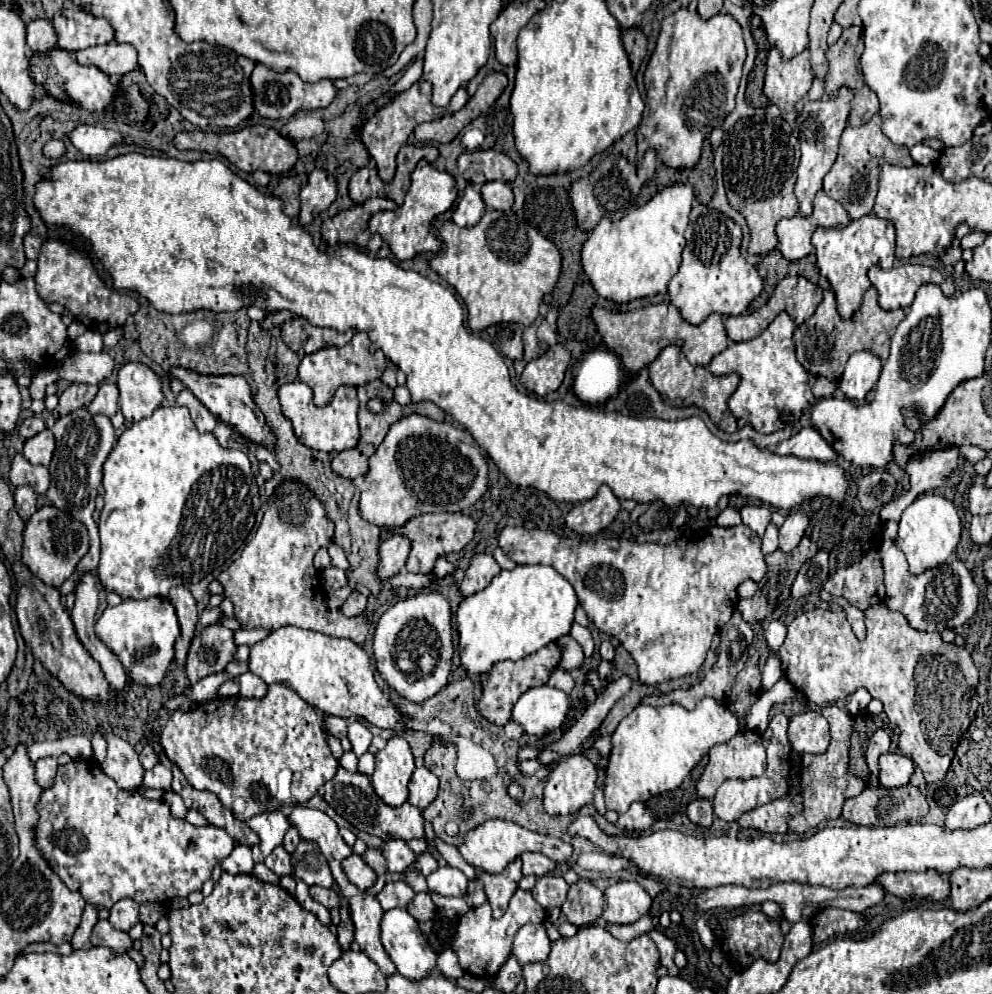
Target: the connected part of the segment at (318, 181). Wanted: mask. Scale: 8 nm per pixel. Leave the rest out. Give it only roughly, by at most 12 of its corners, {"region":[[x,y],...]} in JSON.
{"region":[[315,168],[301,190],[299,224],[337,198],[335,178]]}

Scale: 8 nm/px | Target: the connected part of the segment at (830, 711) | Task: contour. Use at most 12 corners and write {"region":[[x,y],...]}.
{"region":[[821,710],[831,726],[823,754],[801,756],[803,812],[789,830],[805,834],[841,816],[865,782],[847,772],[851,716]]}

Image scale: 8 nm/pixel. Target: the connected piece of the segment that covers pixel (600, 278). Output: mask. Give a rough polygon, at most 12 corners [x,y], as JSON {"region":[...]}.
{"region":[[695,192],[603,218],[581,264],[599,296],[665,294]]}

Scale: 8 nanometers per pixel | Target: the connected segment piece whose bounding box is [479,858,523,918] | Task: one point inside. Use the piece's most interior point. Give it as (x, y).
(499, 888)

